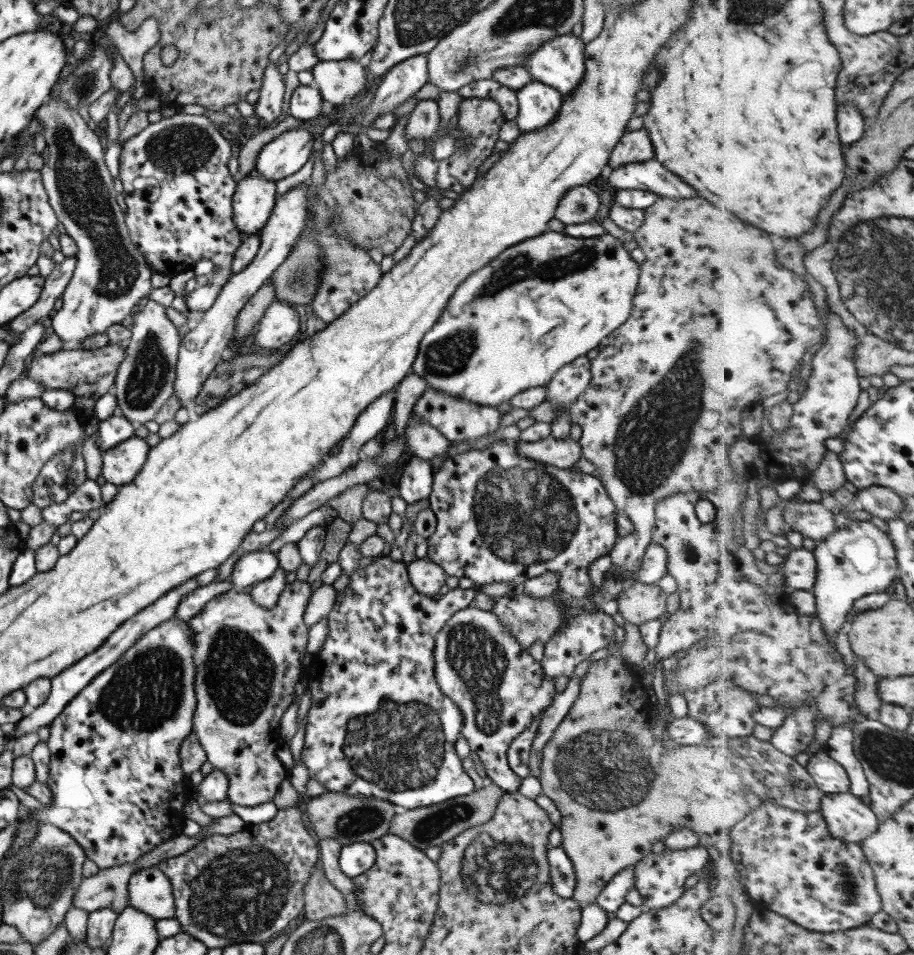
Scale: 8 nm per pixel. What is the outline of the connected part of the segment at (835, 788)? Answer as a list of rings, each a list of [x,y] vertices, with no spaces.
[[[825,749],[814,753],[806,768],[826,794],[846,793],[851,790],[848,772]]]

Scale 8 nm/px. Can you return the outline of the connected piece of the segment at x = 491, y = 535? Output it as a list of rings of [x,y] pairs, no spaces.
[[[499,438],[481,450],[447,458],[433,473],[428,502],[436,517],[436,528],[426,538],[425,558],[440,566],[446,576],[465,576],[481,586],[507,582],[520,587],[523,581],[545,571],[557,574],[557,588],[551,605],[558,608],[557,618],[565,619],[565,624],[559,626],[551,640],[543,645],[542,660],[538,664],[543,674],[551,679],[557,676],[570,678],[577,664],[614,638],[613,619],[601,610],[583,610],[581,602],[594,588],[587,576],[587,565],[598,556],[609,554],[617,539],[615,518],[618,511],[597,476],[528,460],[515,453],[515,444]]]

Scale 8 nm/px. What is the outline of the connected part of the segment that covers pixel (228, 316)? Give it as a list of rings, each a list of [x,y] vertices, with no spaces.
[[[298,184],[288,189],[274,201],[271,214],[267,222],[260,228],[258,235],[259,244],[253,260],[237,272],[229,276],[223,283],[221,291],[213,304],[200,315],[182,332],[177,351],[175,378],[173,380],[173,396],[180,401],[180,406],[191,408],[192,399],[197,395],[201,383],[211,376],[215,363],[226,359],[229,355],[227,344],[231,340],[234,330],[234,320],[241,307],[253,296],[259,287],[266,282],[269,275],[283,264],[283,260],[289,255],[291,247],[299,238],[307,215],[307,194],[305,184]]]

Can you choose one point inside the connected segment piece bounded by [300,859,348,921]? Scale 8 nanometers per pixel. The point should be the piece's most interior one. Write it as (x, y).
(321, 900)

